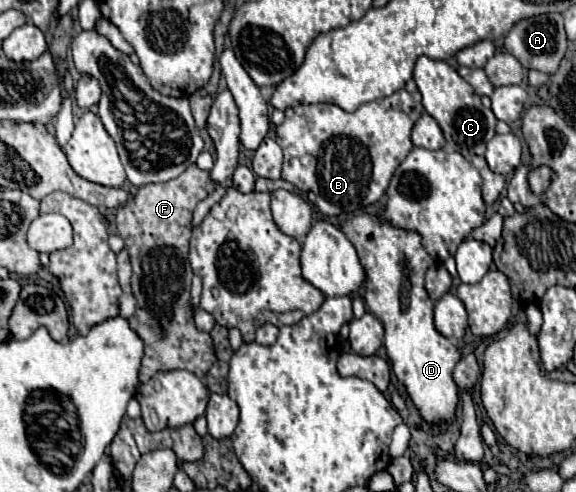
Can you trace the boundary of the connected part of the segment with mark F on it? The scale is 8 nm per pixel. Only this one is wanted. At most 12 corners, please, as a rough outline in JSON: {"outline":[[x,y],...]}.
{"outline":[[197,164],[117,210],[145,344],[141,384],[203,380],[213,340],[189,300],[191,216],[215,186]]}

